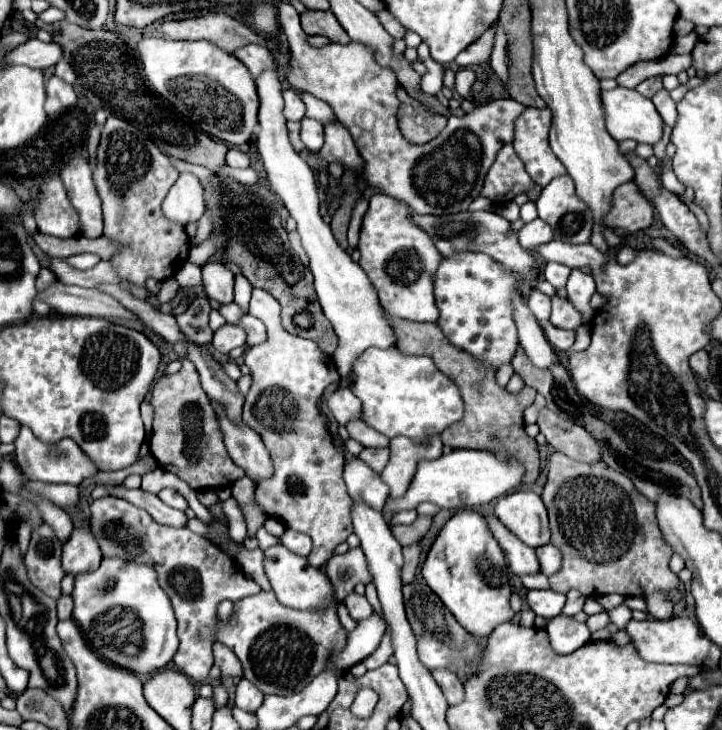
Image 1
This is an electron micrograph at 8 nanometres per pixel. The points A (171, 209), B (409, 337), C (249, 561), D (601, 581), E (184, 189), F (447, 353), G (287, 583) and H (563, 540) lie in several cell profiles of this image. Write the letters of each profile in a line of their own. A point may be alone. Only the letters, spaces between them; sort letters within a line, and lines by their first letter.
A E
B F
C
D H
G

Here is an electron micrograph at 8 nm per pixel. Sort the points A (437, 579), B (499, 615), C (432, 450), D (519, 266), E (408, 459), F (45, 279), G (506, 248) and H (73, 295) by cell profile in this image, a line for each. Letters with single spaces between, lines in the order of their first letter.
A B
C E
D G
F
H

